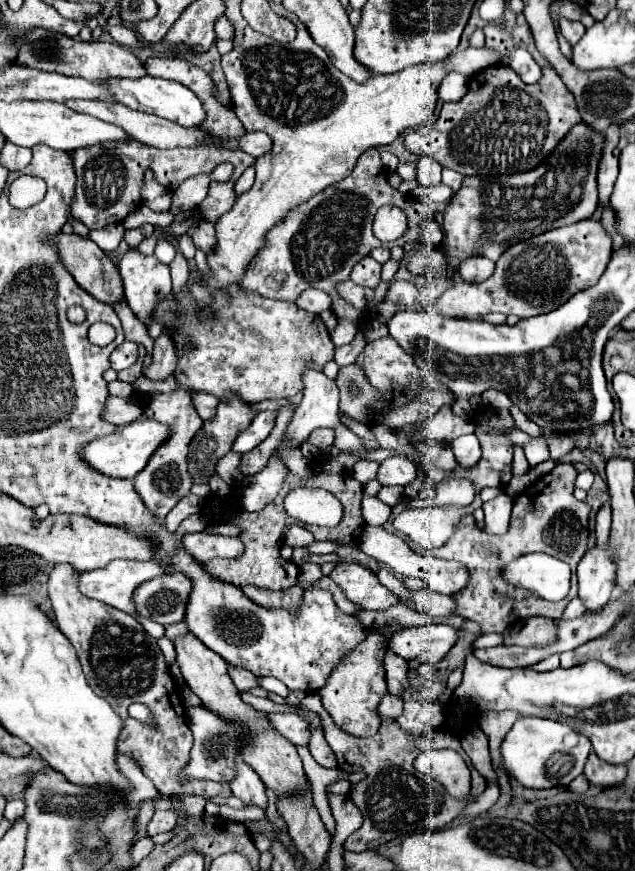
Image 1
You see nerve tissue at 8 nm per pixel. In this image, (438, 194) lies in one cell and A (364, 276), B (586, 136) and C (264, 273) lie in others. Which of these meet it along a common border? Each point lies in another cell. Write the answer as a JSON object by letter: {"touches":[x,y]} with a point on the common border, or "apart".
{"A":"apart","B":{"touches":[451,198]},"C":{"touches":[421,201]}}

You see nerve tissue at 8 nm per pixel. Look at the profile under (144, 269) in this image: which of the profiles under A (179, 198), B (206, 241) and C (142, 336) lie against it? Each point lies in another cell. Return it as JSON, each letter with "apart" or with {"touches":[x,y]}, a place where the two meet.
{"A":"apart","B":"apart","C":{"touches":[134,313]}}

